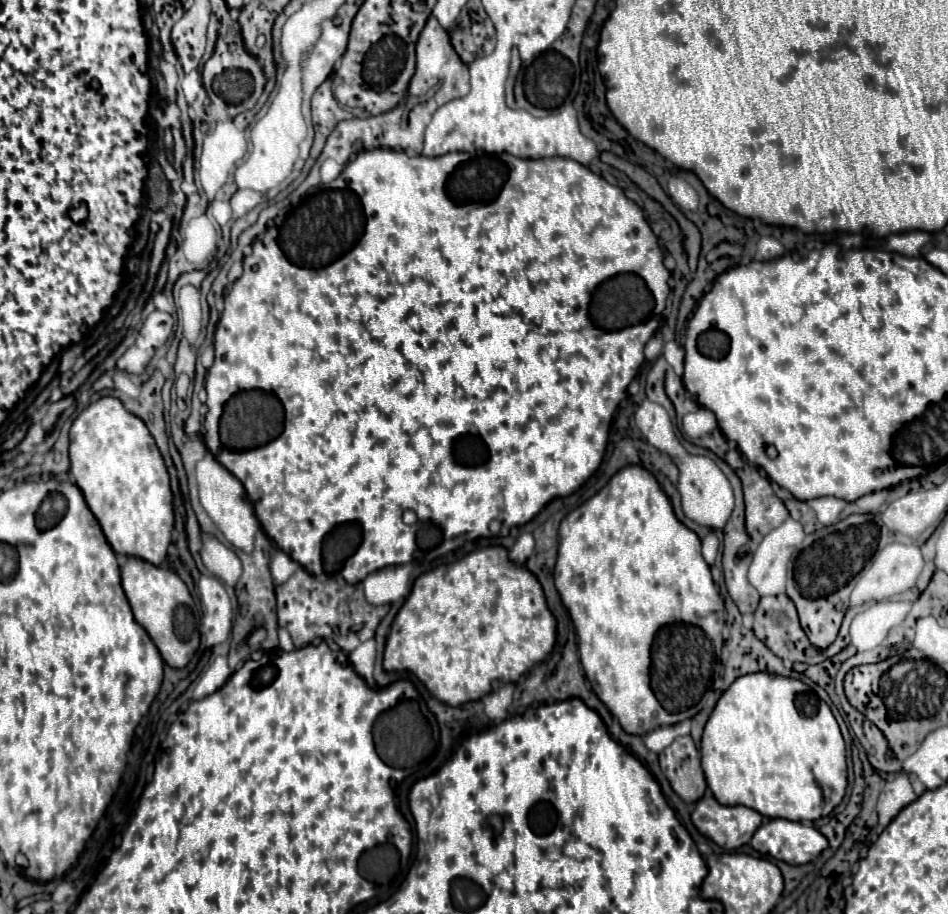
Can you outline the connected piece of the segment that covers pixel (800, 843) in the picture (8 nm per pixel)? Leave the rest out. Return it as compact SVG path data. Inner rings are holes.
M775 818L753 834L751 846L763 856L799 866L817 858L827 848L827 838L813 826Z

